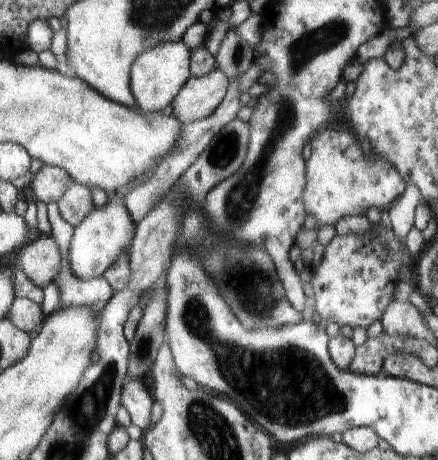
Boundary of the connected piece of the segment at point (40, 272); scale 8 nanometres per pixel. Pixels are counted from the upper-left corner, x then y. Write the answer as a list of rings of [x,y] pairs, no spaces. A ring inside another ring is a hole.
[[[41,235],[17,257],[22,270],[43,289],[55,283],[64,268],[61,248],[53,236]]]

